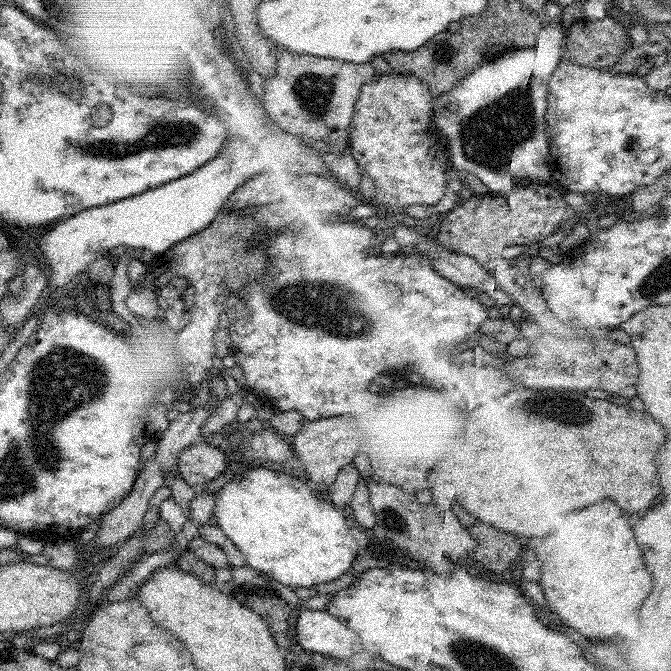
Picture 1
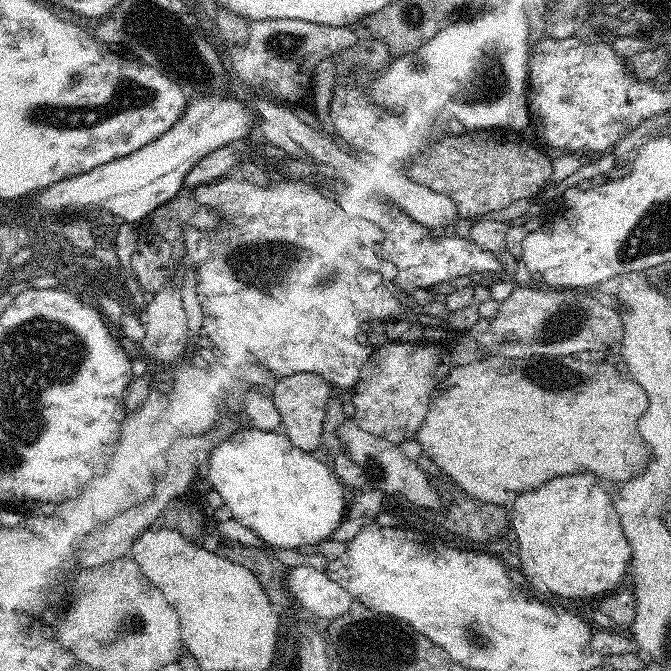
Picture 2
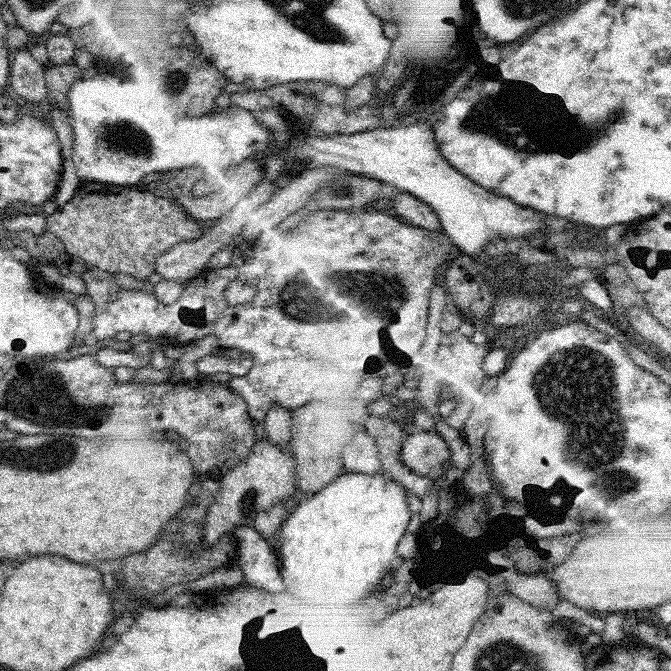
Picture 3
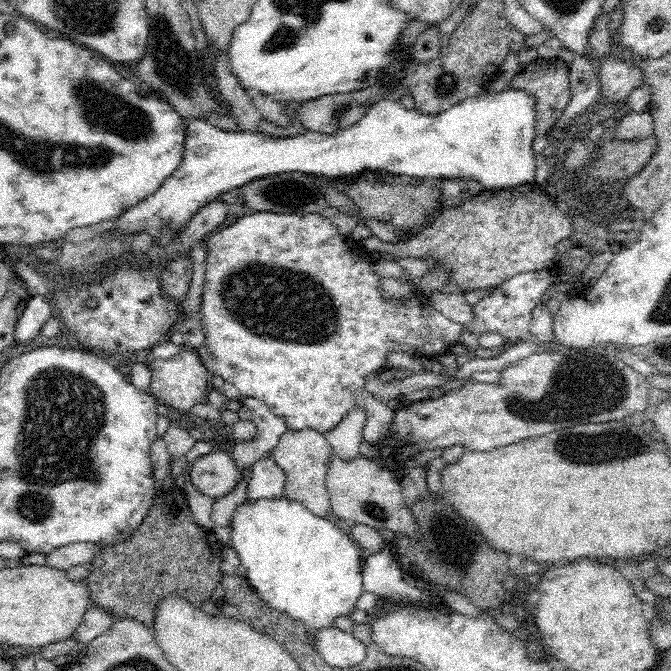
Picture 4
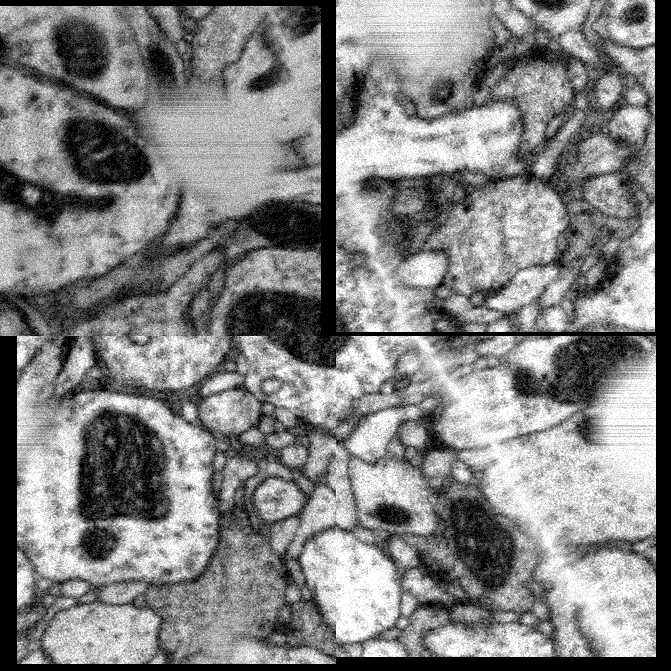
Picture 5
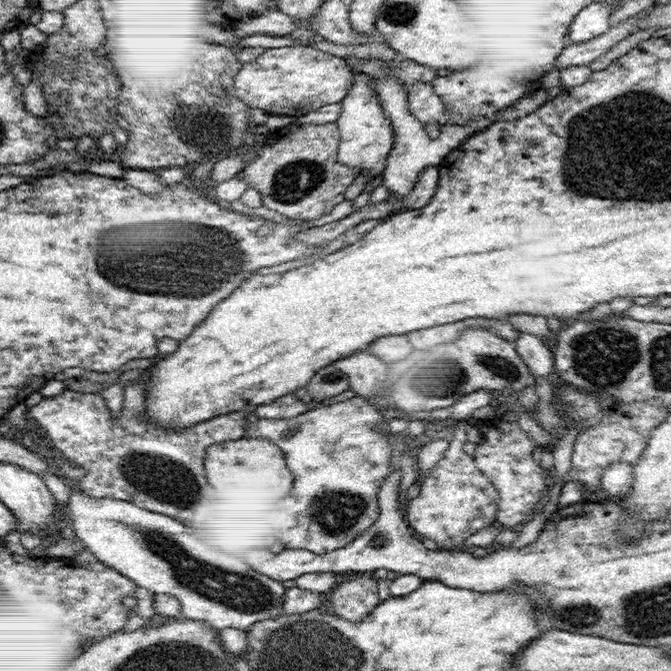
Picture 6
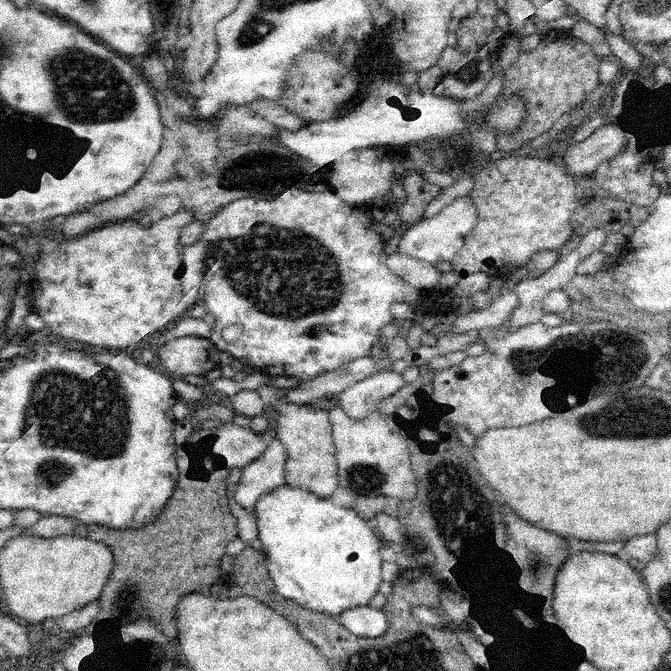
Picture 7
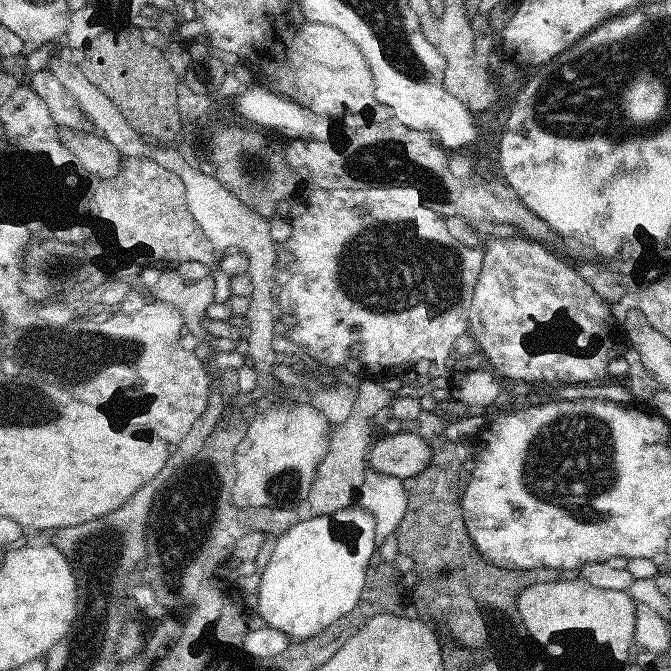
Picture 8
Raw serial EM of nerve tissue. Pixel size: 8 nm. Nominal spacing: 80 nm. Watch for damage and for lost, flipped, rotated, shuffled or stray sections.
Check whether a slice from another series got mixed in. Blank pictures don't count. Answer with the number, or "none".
6

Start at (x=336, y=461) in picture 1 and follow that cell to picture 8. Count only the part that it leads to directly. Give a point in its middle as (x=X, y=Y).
(x=338, y=478)

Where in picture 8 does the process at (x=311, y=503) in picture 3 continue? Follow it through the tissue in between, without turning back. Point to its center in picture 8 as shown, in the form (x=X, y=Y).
(x=318, y=571)

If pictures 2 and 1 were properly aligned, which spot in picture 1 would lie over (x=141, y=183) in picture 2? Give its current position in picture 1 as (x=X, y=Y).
(x=169, y=217)

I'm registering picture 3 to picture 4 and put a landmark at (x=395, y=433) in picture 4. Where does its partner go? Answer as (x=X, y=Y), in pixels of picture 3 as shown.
(x=223, y=412)

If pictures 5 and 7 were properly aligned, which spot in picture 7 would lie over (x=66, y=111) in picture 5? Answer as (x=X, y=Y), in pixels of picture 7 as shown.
(x=64, y=46)

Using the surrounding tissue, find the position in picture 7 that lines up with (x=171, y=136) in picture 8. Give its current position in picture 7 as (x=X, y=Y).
(x=498, y=147)

